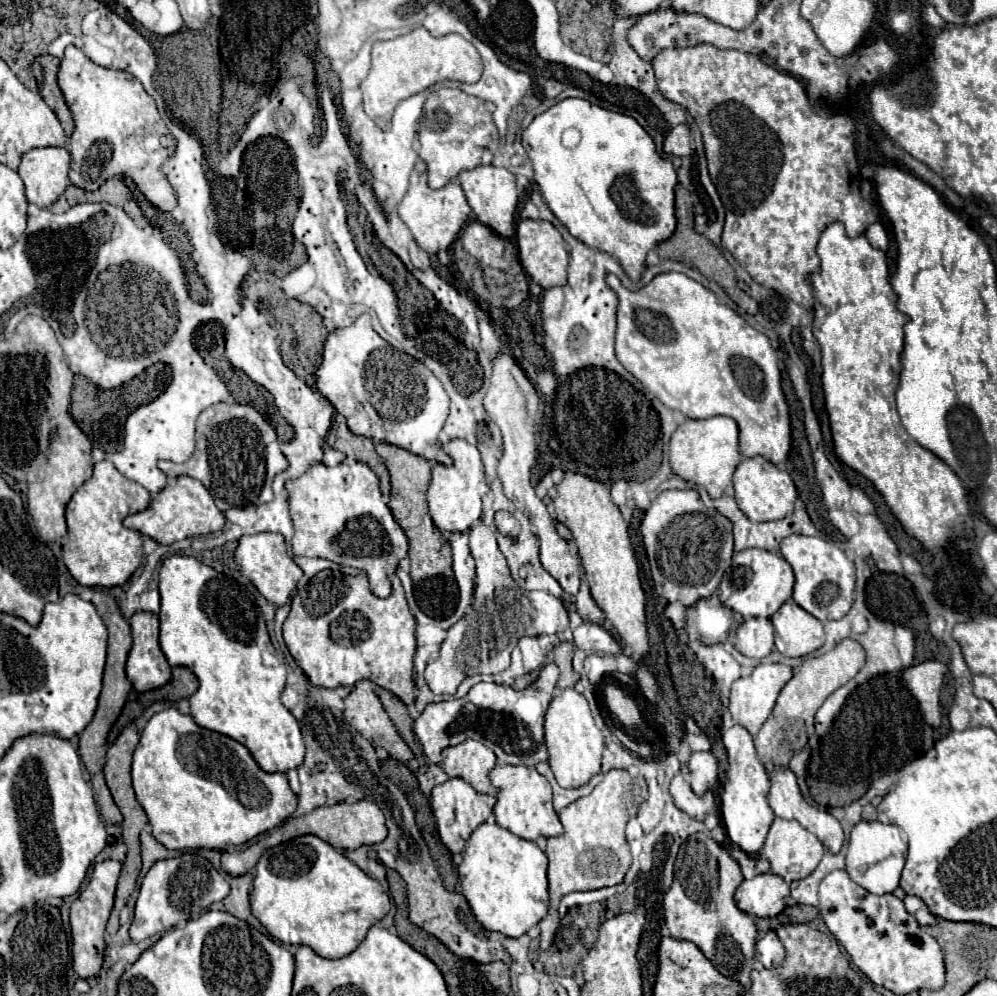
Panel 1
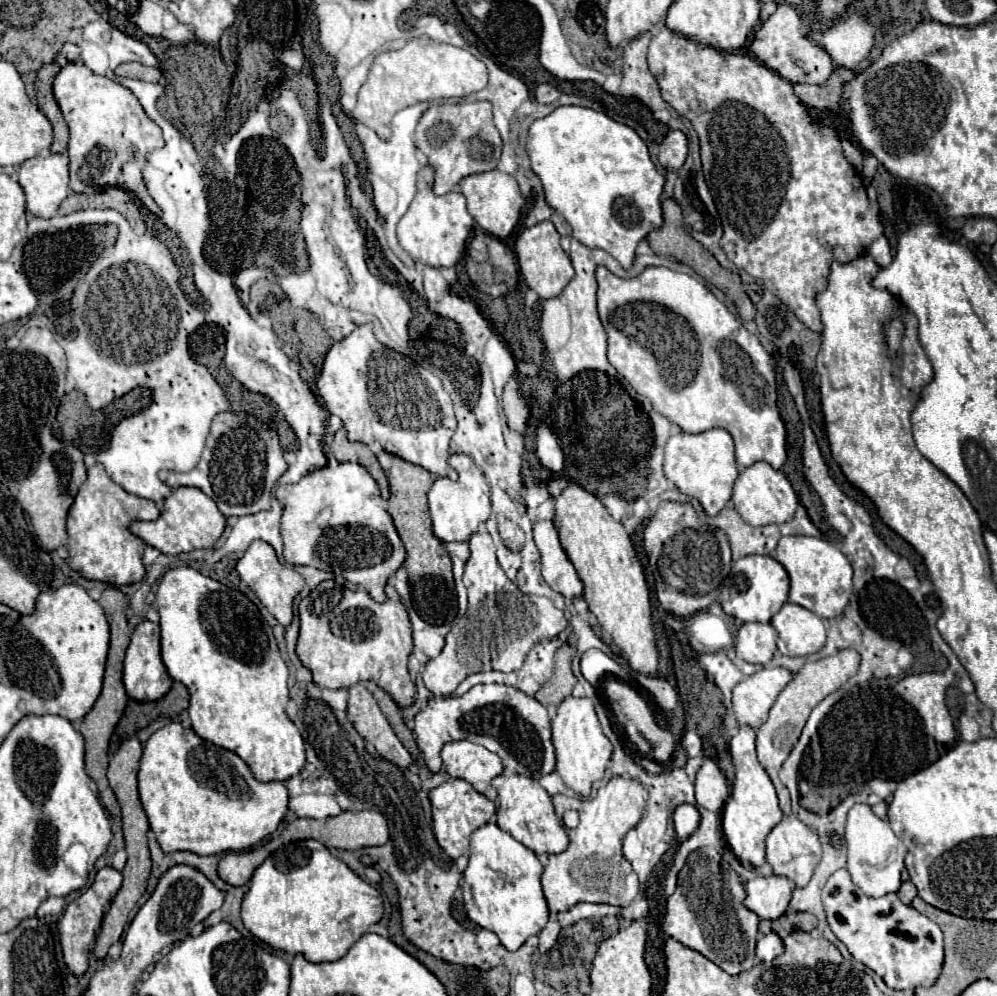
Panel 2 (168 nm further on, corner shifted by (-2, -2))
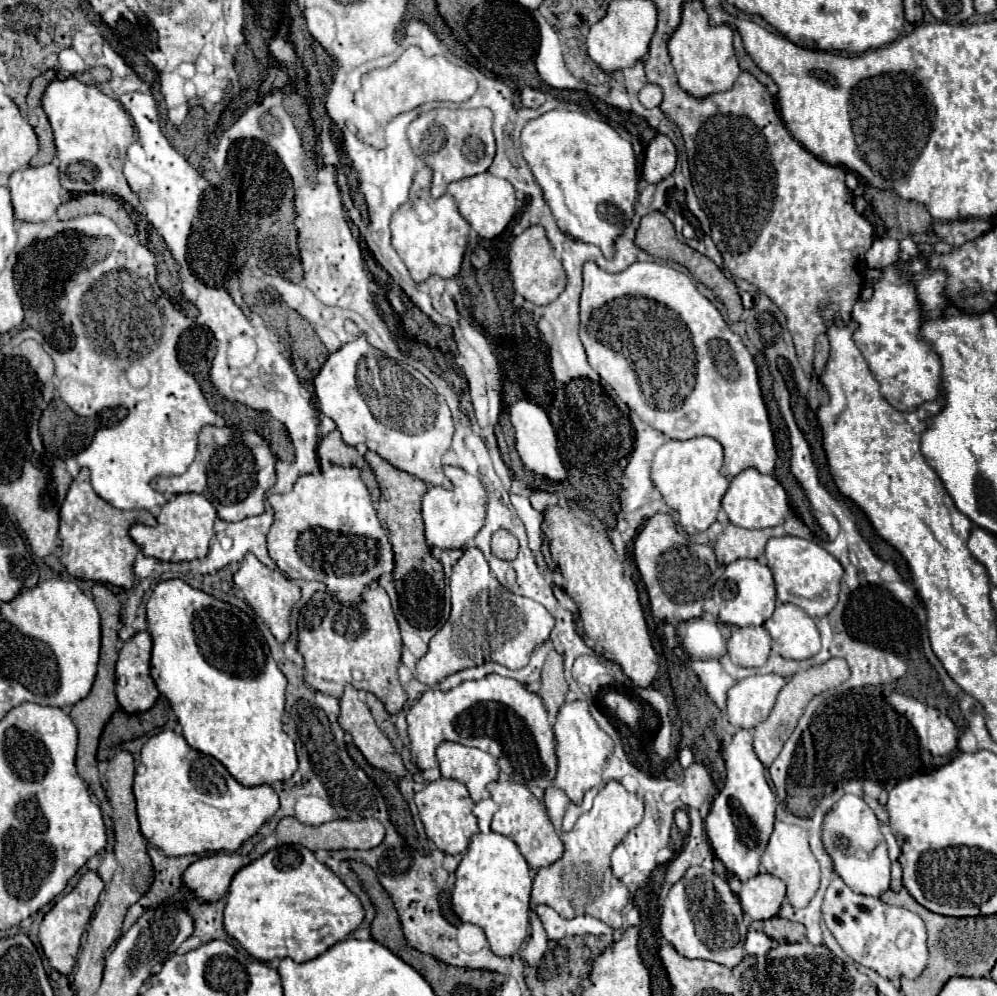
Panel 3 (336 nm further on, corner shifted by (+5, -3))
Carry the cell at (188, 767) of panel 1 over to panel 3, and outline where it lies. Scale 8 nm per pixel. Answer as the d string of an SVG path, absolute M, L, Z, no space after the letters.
M160 731L158 735L150 737L144 743L140 757L136 761L134 797L142 835L164 855L170 857L194 855L194 853L200 855L206 851L220 851L220 849L236 851L278 811L278 795L270 785L258 785L258 787L240 785L220 761L200 751L194 751L186 743L186 739L182 735L176 735L174 731Z

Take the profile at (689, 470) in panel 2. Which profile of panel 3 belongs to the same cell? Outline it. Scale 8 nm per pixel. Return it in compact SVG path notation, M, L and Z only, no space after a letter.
M694 437L688 441L666 441L652 463L652 483L662 493L670 509L678 513L678 523L688 535L706 531L720 511L720 501L728 489L728 479L720 473L722 445L710 437Z

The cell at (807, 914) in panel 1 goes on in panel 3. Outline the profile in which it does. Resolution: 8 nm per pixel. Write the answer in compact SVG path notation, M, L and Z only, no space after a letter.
M772 917L764 921L764 933L770 939L776 939L780 943L800 943L806 939L806 927L792 923L782 917Z

